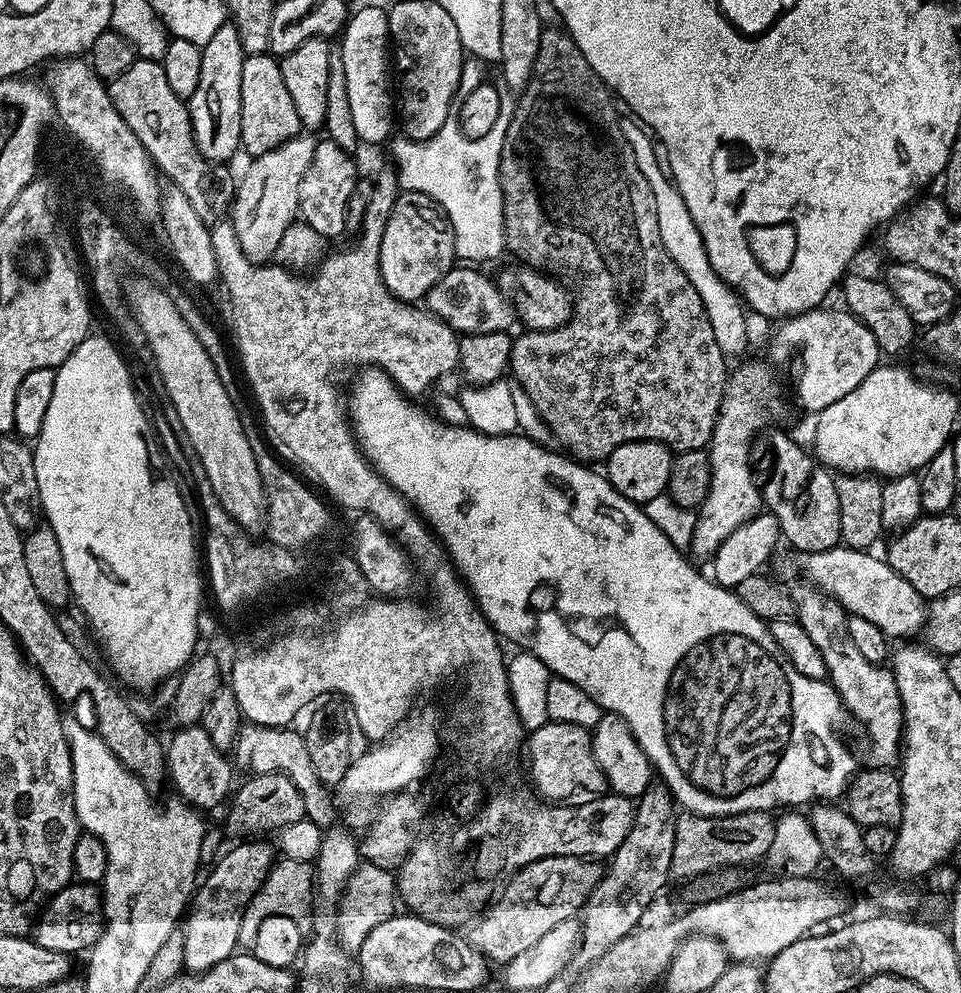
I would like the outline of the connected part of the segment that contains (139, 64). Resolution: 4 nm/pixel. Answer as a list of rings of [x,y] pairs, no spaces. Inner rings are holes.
[[[138,58],[126,70],[126,74],[118,74],[108,85],[108,96],[114,110],[122,116],[126,126],[140,140],[153,165],[171,181],[176,181],[176,172],[180,168],[204,166],[201,157],[196,154],[192,160],[172,160],[172,156],[164,156],[164,148],[168,148],[168,140],[176,140],[172,144],[172,152],[184,152],[191,156],[195,151],[195,140],[192,137],[192,123],[189,120],[187,103],[174,90],[170,90],[170,82],[166,82],[166,70],[159,60]]]

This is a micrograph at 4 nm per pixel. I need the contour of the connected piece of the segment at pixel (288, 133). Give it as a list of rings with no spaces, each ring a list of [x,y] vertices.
[[[271,54],[245,56],[242,66],[241,149],[245,153],[248,151],[248,156],[253,158],[282,146],[301,132],[300,119],[294,110],[294,102],[286,90],[286,82],[282,82],[280,60]]]

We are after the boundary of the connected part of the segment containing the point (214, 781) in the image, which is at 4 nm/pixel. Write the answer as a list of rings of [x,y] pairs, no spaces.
[[[202,726],[179,729],[168,742],[166,755],[168,758],[168,774],[187,805],[198,810],[218,807],[227,796],[232,784],[231,763],[219,752],[211,740],[209,731]]]

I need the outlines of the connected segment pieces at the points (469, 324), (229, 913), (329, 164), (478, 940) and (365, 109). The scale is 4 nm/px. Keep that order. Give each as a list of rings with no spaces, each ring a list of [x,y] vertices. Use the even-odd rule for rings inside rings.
[[[453,266],[444,277],[428,291],[426,297],[427,311],[439,318],[443,324],[449,327],[457,334],[467,334],[469,332],[508,332],[511,324],[517,323],[517,305],[513,303],[508,296],[501,292],[491,279],[484,277],[482,273],[472,266]]]
[[[252,842],[248,845],[249,848],[236,848],[233,852],[228,852],[225,854],[224,857],[221,858],[220,861],[216,864],[216,869],[213,870],[212,873],[209,874],[208,877],[203,877],[202,883],[199,885],[198,891],[195,893],[194,899],[191,901],[190,907],[187,909],[186,912],[186,919],[183,921],[182,924],[182,937],[184,940],[185,946],[185,969],[189,973],[192,974],[208,974],[212,972],[213,969],[219,967],[224,960],[230,959],[232,955],[237,951],[236,948],[236,940],[239,941],[241,939],[240,934],[240,924],[244,921],[244,909],[248,907],[248,904],[251,902],[252,899],[256,896],[256,893],[259,892],[266,883],[268,883],[270,879],[270,873],[273,871],[274,866],[272,866],[272,852],[270,849],[267,848],[264,844],[258,844],[262,842]]]
[[[327,138],[316,143],[313,162],[306,170],[299,192],[299,215],[303,223],[310,225],[324,239],[331,240],[347,231],[347,210],[350,194],[358,179],[351,153],[342,150]]]
[[[567,854],[547,856],[544,860],[535,860],[532,864],[519,869],[513,875],[516,877],[505,886],[504,893],[502,893],[502,888],[502,891],[489,903],[488,907],[471,921],[470,927],[467,929],[467,931],[469,930],[468,940],[472,943],[471,947],[493,965],[505,966],[512,960],[516,960],[518,954],[526,954],[526,950],[530,950],[535,944],[542,942],[542,938],[546,938],[546,934],[550,934],[550,930],[554,930],[554,926],[573,919],[583,909],[589,894],[598,887],[605,871],[605,865],[595,859]],[[548,892],[556,904],[548,904]]]
[[[368,4],[357,12],[355,9],[349,15],[339,40],[338,50],[342,54],[342,66],[346,66],[346,90],[350,94],[354,130],[358,130],[358,138],[365,145],[384,144],[394,132],[394,96],[388,93],[390,37],[387,11],[376,4]]]

